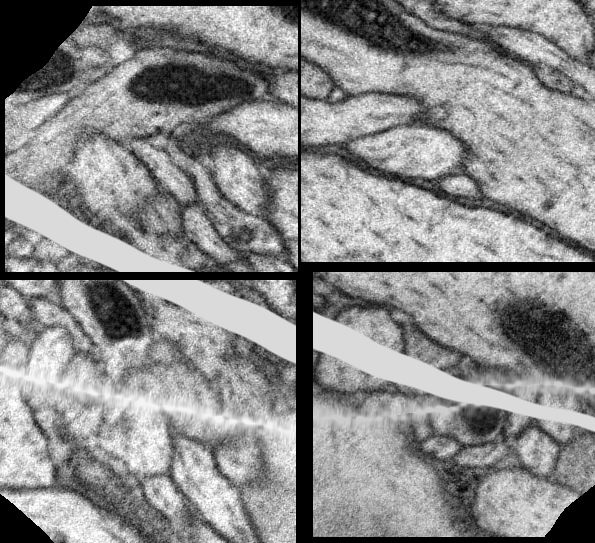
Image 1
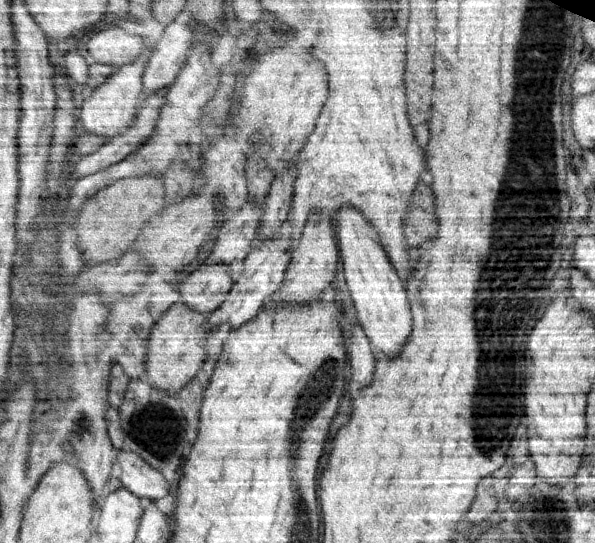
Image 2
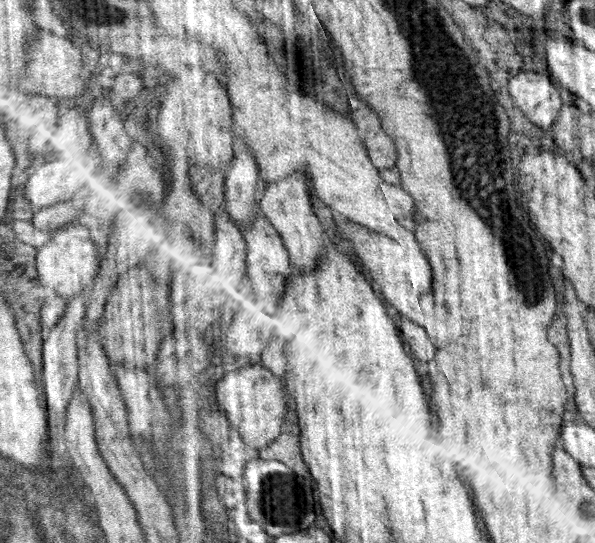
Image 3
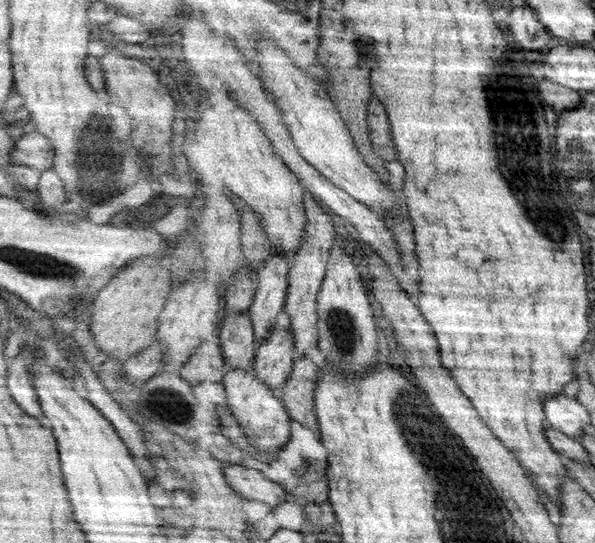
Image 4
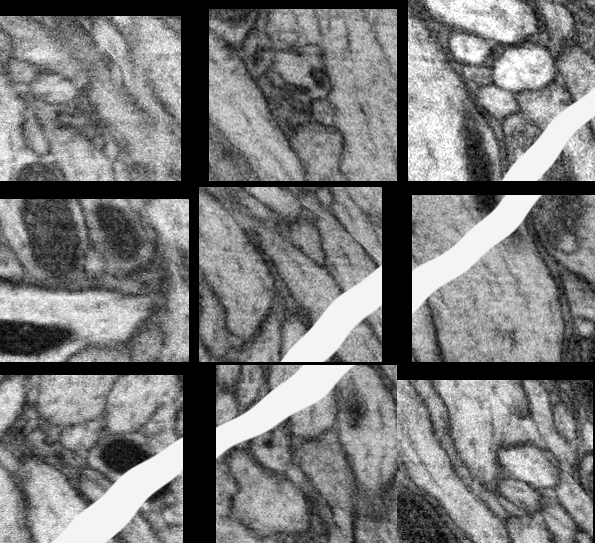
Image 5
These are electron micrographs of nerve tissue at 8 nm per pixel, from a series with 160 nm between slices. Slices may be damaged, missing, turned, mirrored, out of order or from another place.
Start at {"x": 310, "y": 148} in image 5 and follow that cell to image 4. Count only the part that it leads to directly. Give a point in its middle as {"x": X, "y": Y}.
{"x": 379, "y": 120}

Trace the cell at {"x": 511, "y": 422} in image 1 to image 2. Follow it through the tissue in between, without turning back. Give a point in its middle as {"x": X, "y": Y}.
{"x": 140, "y": 478}

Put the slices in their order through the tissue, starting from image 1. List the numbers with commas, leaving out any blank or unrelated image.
1, 3, 2, 4, 5

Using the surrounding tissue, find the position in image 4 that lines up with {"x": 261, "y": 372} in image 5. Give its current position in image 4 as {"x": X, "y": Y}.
{"x": 271, "y": 331}

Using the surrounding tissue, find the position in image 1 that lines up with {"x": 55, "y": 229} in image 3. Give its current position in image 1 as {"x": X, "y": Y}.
{"x": 95, "y": 407}

